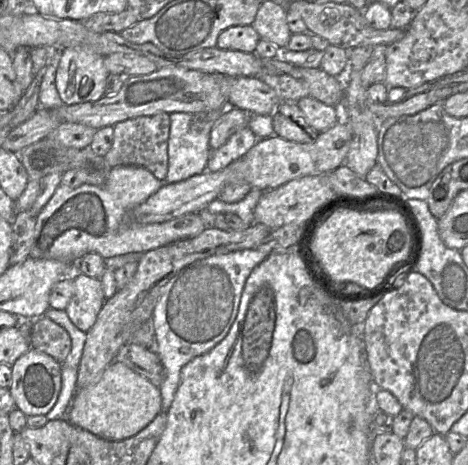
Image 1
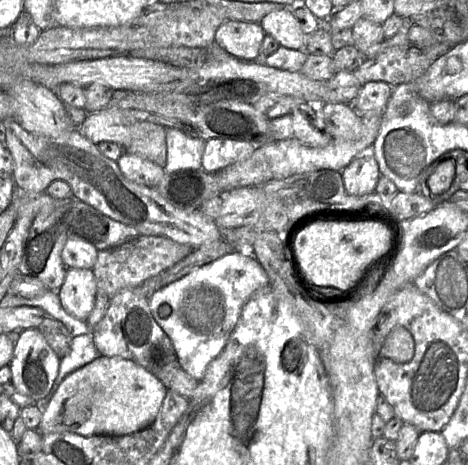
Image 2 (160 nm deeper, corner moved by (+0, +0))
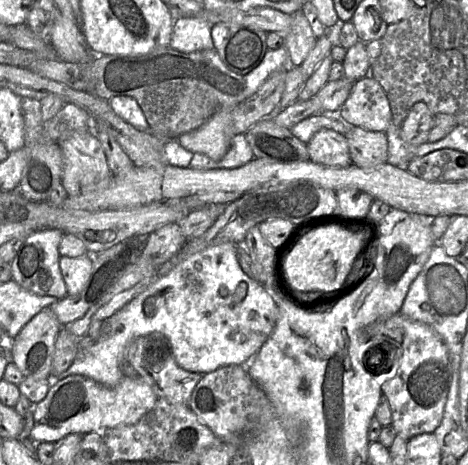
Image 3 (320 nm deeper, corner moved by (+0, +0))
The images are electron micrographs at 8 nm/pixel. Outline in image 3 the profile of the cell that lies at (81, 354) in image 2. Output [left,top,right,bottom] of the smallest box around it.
[49,242,279,387]

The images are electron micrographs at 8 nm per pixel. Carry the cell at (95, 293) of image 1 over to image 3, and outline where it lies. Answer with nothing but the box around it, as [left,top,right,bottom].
[60,253,93,295]

